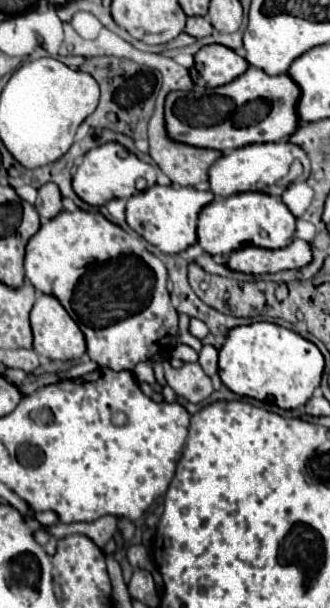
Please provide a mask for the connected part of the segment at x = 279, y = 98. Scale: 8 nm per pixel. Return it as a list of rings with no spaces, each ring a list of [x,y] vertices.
[[[249,66],[243,76],[219,88],[207,88],[199,94],[169,92],[165,98],[165,130],[175,142],[219,152],[257,142],[275,142],[291,136],[297,128],[297,96],[299,88],[287,74],[269,76]]]

